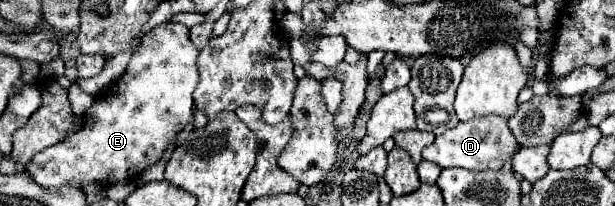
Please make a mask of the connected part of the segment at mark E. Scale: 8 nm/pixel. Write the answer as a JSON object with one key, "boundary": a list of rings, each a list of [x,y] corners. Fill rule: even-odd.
{"boundary":[[[166,22],[152,28],[148,34],[142,36],[138,50],[132,54],[124,76],[114,82],[106,92],[102,92],[94,106],[84,114],[84,126],[72,134],[68,140],[48,146],[38,152],[32,162],[28,164],[28,174],[46,190],[58,190],[62,186],[82,188],[86,184],[100,184],[112,186],[122,180],[132,180],[146,168],[154,166],[170,142],[176,138],[180,130],[194,118],[194,100],[192,92],[198,86],[198,48],[192,44],[188,36],[188,28],[184,24]]]}

